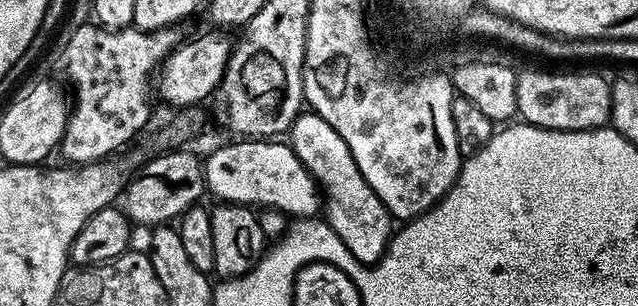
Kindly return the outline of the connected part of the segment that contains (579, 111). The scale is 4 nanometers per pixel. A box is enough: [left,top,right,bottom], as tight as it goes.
[517,70,612,131]

